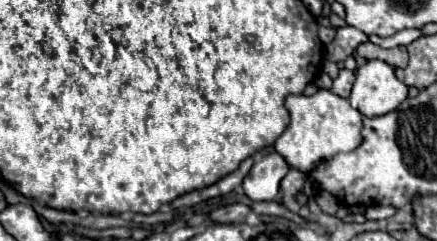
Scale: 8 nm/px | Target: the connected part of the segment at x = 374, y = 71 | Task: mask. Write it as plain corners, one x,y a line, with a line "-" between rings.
369,60
355,70
357,80
353,84
349,102
365,118
383,116
399,108
407,98
407,86
397,80
395,70
381,60

